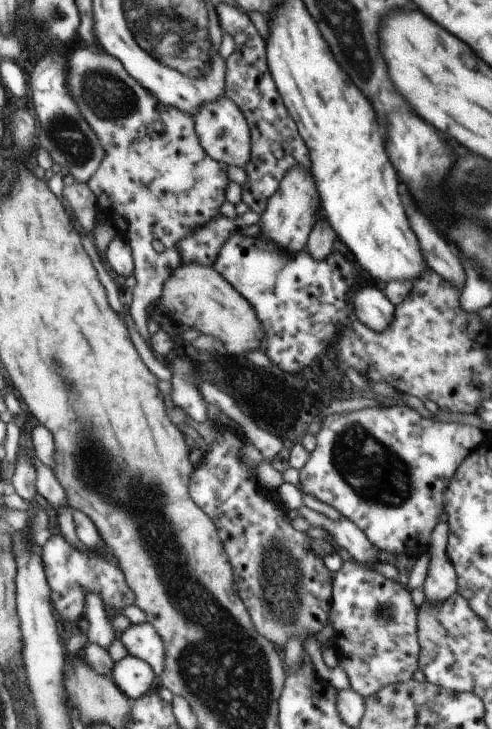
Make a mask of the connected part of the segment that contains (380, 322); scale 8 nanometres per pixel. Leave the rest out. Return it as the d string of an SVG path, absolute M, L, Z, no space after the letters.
M357 287L352 292L351 305L355 308L353 319L365 324L370 330L383 332L391 324L394 306L376 287Z

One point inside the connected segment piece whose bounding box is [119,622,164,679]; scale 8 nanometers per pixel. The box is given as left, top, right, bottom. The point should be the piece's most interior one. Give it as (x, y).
(141, 640)

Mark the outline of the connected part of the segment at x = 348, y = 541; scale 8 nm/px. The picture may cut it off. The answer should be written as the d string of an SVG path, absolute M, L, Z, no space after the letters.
M305 506L296 509L297 515L305 522L308 522L311 527L321 528L329 535L329 539L340 549L347 551L349 557L359 564L376 563L379 561L376 554L379 550L373 547L363 532L347 520L340 517L338 520L329 519L323 514L314 512Z

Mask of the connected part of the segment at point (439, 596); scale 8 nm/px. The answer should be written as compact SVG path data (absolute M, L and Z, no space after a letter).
M439 522L431 530L429 538L429 564L427 574L422 583L424 598L431 602L443 602L455 592L454 566L446 555L446 542L450 526L447 522Z

